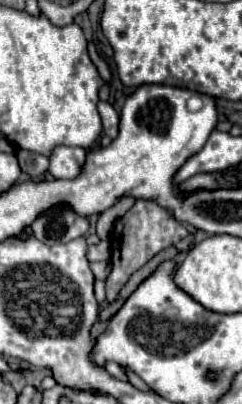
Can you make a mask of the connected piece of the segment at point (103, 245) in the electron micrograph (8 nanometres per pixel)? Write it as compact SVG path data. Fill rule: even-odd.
M100 241L98 245L88 247L88 261L102 261L102 259L110 259L110 243L108 241Z

